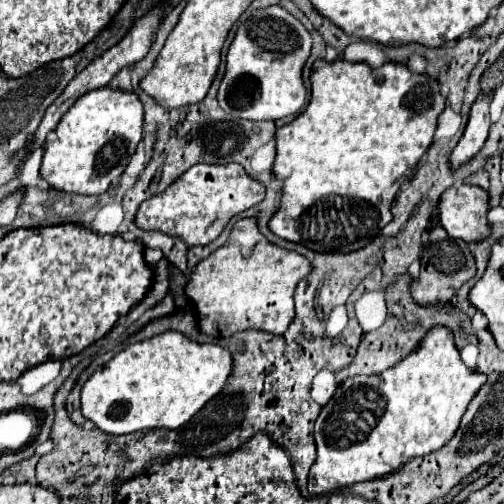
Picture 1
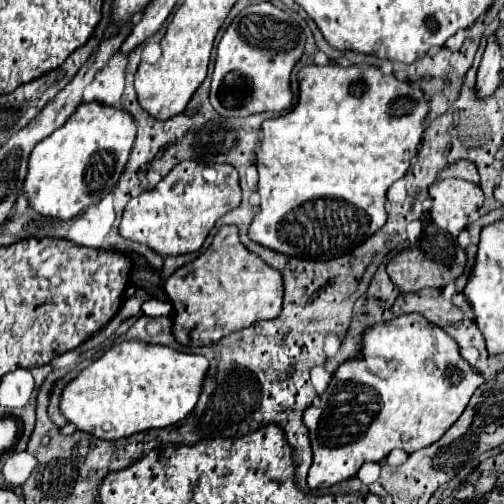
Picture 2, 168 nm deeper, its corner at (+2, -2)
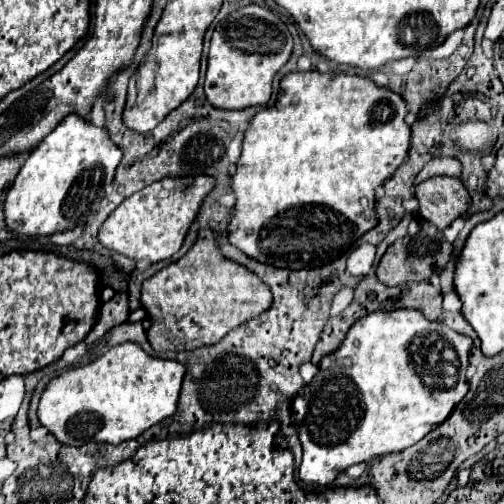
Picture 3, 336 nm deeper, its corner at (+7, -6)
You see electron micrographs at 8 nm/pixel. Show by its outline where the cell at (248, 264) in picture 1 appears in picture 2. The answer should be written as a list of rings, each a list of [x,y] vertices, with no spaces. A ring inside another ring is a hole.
[[[222,226],[210,248],[192,262],[180,266],[164,284],[172,302],[172,334],[182,346],[216,344],[234,330],[258,320],[272,320],[282,310],[282,276],[260,256],[242,248],[236,226]]]

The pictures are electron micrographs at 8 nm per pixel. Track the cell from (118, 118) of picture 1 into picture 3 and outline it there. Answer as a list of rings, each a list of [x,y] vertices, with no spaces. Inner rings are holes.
[[[69,114],[65,116],[57,128],[45,136],[37,148],[29,154],[29,158],[23,162],[13,186],[7,192],[7,200],[5,200],[5,222],[7,222],[7,230],[13,236],[47,236],[53,232],[63,232],[69,228],[75,228],[79,224],[83,224],[89,216],[95,216],[101,200],[107,194],[107,188],[113,182],[115,176],[115,168],[119,166],[123,158],[123,152],[117,144],[113,144],[113,140],[109,140],[109,132],[105,132],[105,128],[99,128],[95,124],[91,124],[85,118],[79,118],[77,114]]]

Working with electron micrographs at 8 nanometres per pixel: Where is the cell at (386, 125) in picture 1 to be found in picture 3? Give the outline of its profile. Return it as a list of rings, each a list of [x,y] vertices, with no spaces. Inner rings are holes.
[[[317,70],[309,72],[291,72],[281,80],[281,94],[277,98],[277,104],[273,108],[261,110],[253,116],[249,122],[249,130],[243,138],[243,154],[237,162],[237,170],[233,174],[233,192],[237,196],[237,204],[233,208],[233,216],[229,222],[229,242],[237,246],[247,256],[253,256],[259,262],[277,266],[277,268],[289,268],[289,270],[301,270],[301,268],[319,268],[325,266],[345,252],[349,252],[365,232],[375,228],[379,224],[377,212],[375,212],[375,190],[385,184],[387,178],[405,162],[405,156],[409,152],[409,138],[411,138],[411,126],[405,122],[407,116],[407,102],[403,96],[391,92],[389,88],[377,86],[373,80],[363,76],[349,76],[349,74],[323,74]]]

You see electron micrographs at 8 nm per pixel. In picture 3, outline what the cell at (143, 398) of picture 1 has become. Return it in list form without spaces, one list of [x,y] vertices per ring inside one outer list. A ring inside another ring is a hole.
[[[123,342],[87,366],[53,378],[39,402],[39,422],[63,444],[83,446],[89,440],[121,444],[177,412],[185,364],[149,356],[139,344]]]

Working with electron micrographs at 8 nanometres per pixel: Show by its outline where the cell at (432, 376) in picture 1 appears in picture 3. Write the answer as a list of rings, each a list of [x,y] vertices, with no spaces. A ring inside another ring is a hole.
[[[417,310],[371,312],[357,320],[347,332],[341,348],[325,356],[311,384],[293,400],[293,424],[303,444],[303,462],[299,478],[305,484],[329,486],[341,472],[359,462],[381,458],[391,452],[403,452],[427,436],[437,424],[449,418],[469,390],[465,370],[471,340],[447,328],[443,322],[429,322]]]

